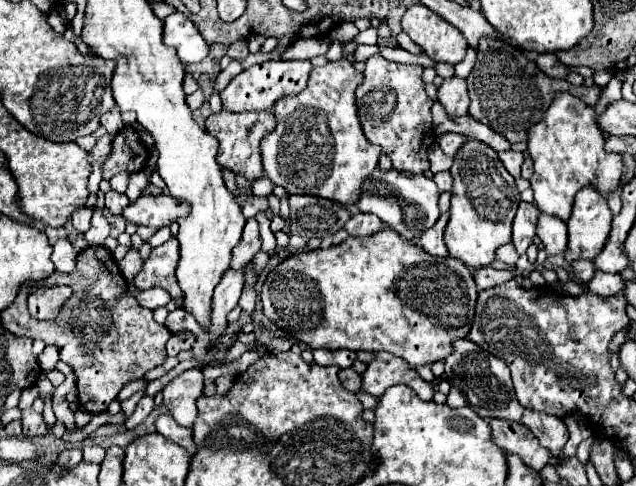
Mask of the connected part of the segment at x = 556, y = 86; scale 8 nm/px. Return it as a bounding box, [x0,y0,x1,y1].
[466,39,600,143]

